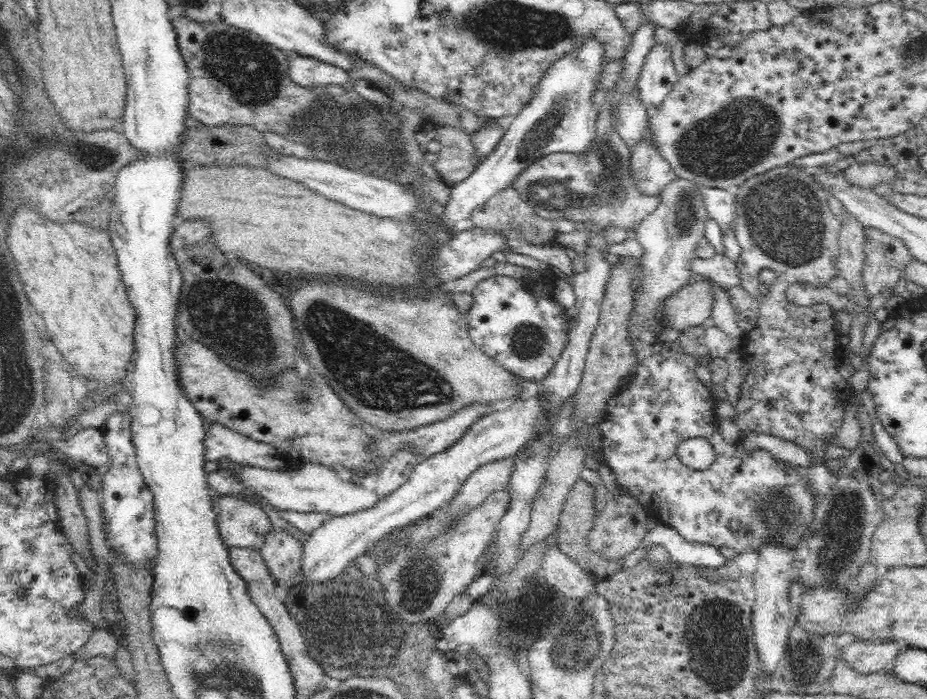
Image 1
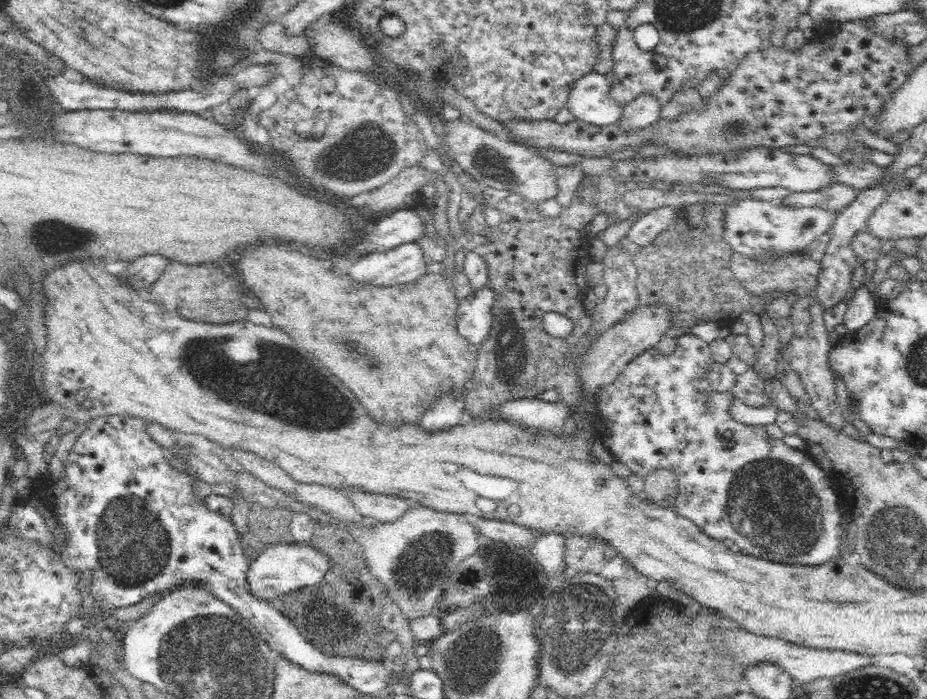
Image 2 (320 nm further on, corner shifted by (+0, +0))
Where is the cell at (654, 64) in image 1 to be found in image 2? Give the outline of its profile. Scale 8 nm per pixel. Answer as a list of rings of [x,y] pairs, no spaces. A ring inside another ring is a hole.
[[[642,93],[634,101],[629,102],[623,108],[620,116],[619,127],[622,130],[638,130],[656,123],[660,119],[661,106],[659,100],[651,94]]]

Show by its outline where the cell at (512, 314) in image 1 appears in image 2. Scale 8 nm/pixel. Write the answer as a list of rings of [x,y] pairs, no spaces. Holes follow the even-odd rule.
[[[490,284],[473,290],[460,300],[457,307],[458,333],[473,349],[477,349],[488,338],[492,330],[492,306],[496,304]]]

